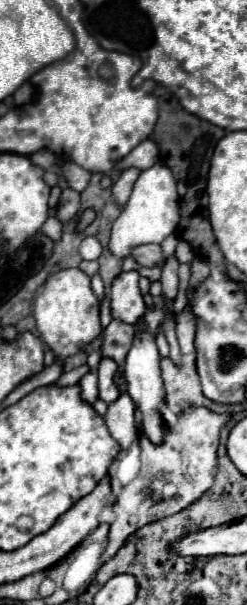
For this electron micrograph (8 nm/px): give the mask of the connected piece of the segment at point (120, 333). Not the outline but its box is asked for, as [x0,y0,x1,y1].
[100,319,134,385]

